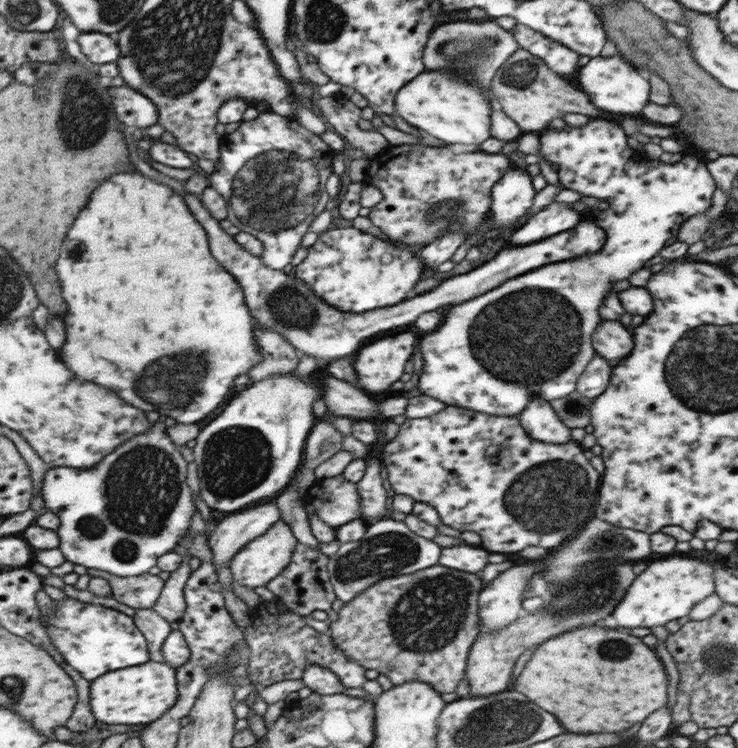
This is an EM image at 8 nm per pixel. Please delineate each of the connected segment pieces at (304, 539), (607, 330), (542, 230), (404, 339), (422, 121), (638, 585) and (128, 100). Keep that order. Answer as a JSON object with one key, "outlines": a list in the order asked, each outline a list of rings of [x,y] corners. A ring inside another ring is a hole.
{"outlines":[[[[292,481],[285,488],[285,496],[281,492],[280,495],[275,496],[274,503],[281,514],[280,519],[289,525],[293,536],[296,537],[296,542],[312,550],[318,550],[318,540],[311,534],[307,513],[304,508],[301,508],[302,504],[299,504],[299,500],[297,500],[295,486],[298,486],[298,483]]],[[[601,322],[601,332],[597,332],[597,340],[592,336],[592,347],[601,358],[605,358],[612,366],[624,360],[632,352],[633,338],[629,328],[619,322]]],[[[551,202],[551,204],[547,204],[547,208],[533,214],[529,218],[529,224],[525,224],[525,228],[521,228],[521,232],[513,232],[511,244],[513,246],[523,246],[523,244],[543,240],[545,236],[551,236],[551,234],[563,232],[567,228],[573,228],[579,220],[581,220],[579,212],[575,212],[571,208],[571,204]]],[[[405,332],[375,340],[361,348],[353,362],[357,364],[357,380],[361,390],[369,394],[385,394],[403,374],[403,366],[413,354],[413,344],[413,334]]],[[[421,72],[417,80],[411,79],[397,91],[394,114],[402,118],[413,128],[419,128],[423,132],[429,132],[433,138],[445,142],[445,144],[476,144],[480,145],[483,140],[489,138],[489,94],[483,88],[477,88],[477,84],[467,84],[459,80],[460,73],[449,72]]],[[[677,556],[655,560],[645,568],[645,572],[641,572],[631,582],[623,600],[613,610],[613,620],[617,622],[617,626],[625,626],[625,628],[663,626],[669,620],[685,616],[693,604],[701,602],[714,590],[715,582],[711,578],[709,562],[677,558]]],[[[129,85],[113,87],[112,96],[117,114],[125,124],[145,132],[159,122],[160,112],[155,102]]]]}

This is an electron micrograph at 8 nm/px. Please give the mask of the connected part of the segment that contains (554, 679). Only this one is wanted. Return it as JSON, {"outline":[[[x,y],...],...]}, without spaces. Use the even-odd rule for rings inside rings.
{"outline":[[[599,626],[581,628],[565,632],[545,644],[539,644],[533,656],[523,666],[521,674],[513,678],[513,691],[529,696],[535,704],[541,704],[547,712],[553,712],[561,724],[565,724],[567,732],[619,732],[629,726],[643,722],[647,714],[669,708],[669,668],[665,668],[665,660],[661,660],[661,652],[657,648],[649,648],[641,636],[633,636],[633,632],[617,632],[605,630]]]}

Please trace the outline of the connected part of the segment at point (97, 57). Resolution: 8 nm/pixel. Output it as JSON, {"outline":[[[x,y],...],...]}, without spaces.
{"outline":[[[104,32],[81,33],[77,38],[81,52],[93,64],[117,63],[121,56],[121,49],[116,35]]]}

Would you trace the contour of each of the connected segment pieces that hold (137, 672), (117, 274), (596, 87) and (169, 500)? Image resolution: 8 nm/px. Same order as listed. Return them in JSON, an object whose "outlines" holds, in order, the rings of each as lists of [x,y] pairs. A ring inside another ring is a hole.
{"outlines":[[[[149,661],[148,663],[141,664],[141,668],[123,668],[121,672],[109,672],[101,678],[97,678],[91,684],[91,708],[97,720],[105,722],[105,724],[149,724],[157,718],[161,718],[167,710],[171,710],[173,705],[179,699],[179,682],[177,680],[176,668],[171,664],[165,662],[159,664],[157,661]]],[[[141,172],[115,174],[93,192],[93,200],[81,212],[81,220],[77,220],[65,248],[61,248],[57,272],[63,282],[63,296],[69,308],[73,306],[67,324],[75,326],[67,330],[67,344],[61,350],[65,364],[77,376],[123,394],[137,408],[149,412],[157,408],[157,412],[173,416],[176,423],[195,424],[225,400],[237,376],[261,362],[253,337],[254,320],[247,312],[241,288],[209,254],[205,228],[171,186],[159,184]],[[187,350],[201,354],[205,364],[193,354],[183,354]]],[[[619,54],[609,57],[595,56],[578,69],[576,79],[579,88],[589,96],[589,100],[593,100],[593,106],[607,116],[640,118],[645,104],[651,101],[650,84],[637,74],[638,71],[630,63]]],[[[155,424],[154,428],[146,432],[146,434],[147,436],[139,436],[137,440],[131,440],[129,444],[123,444],[121,448],[117,448],[117,452],[113,452],[111,456],[105,456],[105,460],[93,468],[52,467],[45,474],[44,484],[41,489],[45,500],[45,508],[42,512],[55,512],[55,514],[64,518],[61,528],[57,530],[57,534],[61,536],[61,548],[63,548],[67,560],[71,560],[75,564],[81,564],[81,566],[87,569],[97,568],[97,570],[105,570],[105,572],[111,572],[115,576],[139,576],[149,572],[153,566],[158,566],[157,560],[160,560],[161,556],[166,556],[176,551],[181,538],[191,528],[191,522],[193,522],[197,506],[195,501],[193,502],[193,489],[188,483],[188,466],[190,463],[187,463],[179,448],[169,439],[169,436],[166,434],[165,424]]]]}

